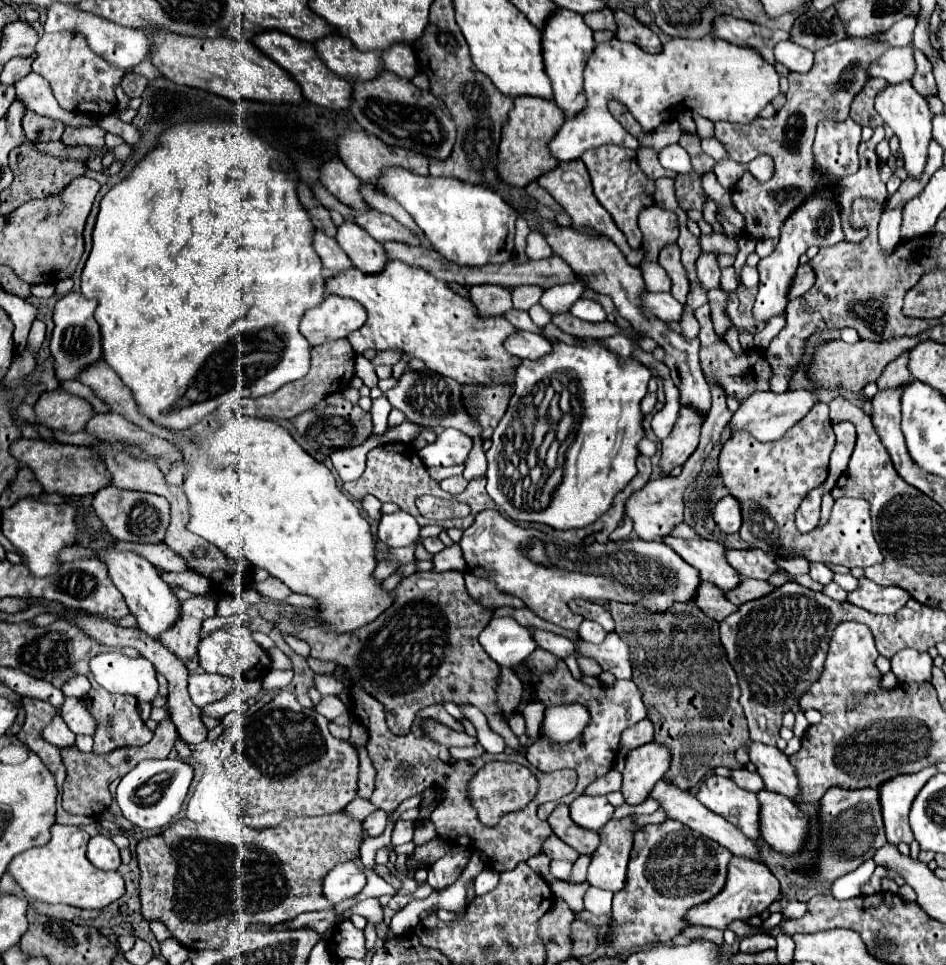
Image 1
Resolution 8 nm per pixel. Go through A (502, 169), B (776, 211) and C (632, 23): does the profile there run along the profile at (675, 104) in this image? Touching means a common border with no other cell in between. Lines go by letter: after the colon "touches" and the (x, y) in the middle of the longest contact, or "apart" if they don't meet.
A: touches (550, 141)
B: touches (737, 122)
C: touches (638, 46)

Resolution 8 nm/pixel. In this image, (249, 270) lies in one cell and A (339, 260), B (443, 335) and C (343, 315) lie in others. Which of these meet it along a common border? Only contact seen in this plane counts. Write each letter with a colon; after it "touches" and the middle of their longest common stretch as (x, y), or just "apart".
A: touches (315, 250)
B: touches (324, 287)
C: touches (301, 319)

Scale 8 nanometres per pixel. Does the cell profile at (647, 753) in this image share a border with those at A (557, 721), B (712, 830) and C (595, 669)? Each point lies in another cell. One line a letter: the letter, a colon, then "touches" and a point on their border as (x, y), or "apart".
A: apart
B: touches (653, 787)
C: apart

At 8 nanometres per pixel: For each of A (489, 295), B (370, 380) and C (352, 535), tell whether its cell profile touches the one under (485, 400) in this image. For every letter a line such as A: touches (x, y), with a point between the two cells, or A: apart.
A: apart
B: apart
C: apart

